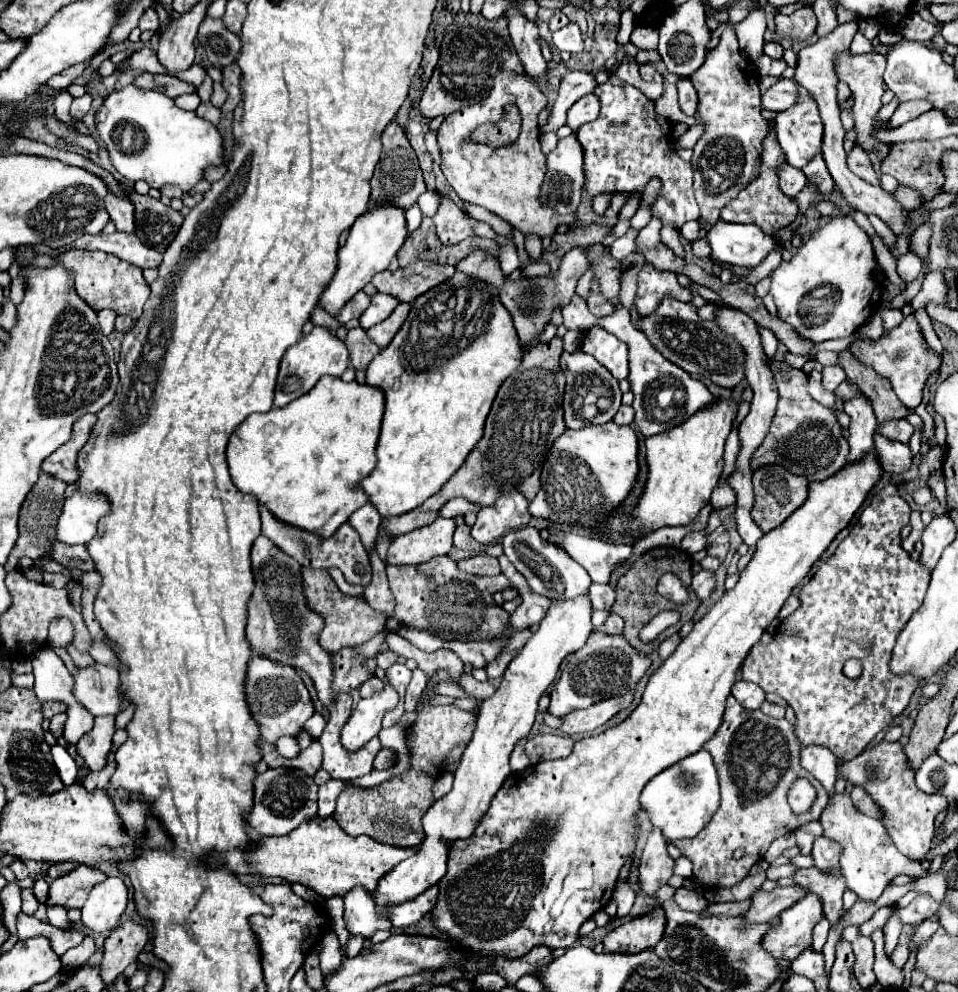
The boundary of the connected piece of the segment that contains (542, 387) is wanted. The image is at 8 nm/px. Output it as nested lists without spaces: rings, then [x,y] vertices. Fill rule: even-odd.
[[[554,337],[554,341],[550,343],[538,343],[526,351],[526,357],[522,359],[518,371],[514,371],[502,383],[496,395],[496,401],[484,427],[482,441],[472,449],[464,465],[450,477],[450,481],[424,505],[400,517],[388,519],[384,525],[390,533],[400,535],[430,525],[436,519],[440,505],[444,505],[448,499],[454,497],[464,497],[478,505],[492,505],[500,497],[500,493],[514,489],[526,493],[528,501],[536,497],[536,493],[540,491],[540,471],[544,457],[550,451],[556,437],[560,437],[566,431],[562,411],[566,377],[558,363],[560,353],[562,353],[562,339],[558,337]],[[532,369],[544,369],[550,375],[530,375]]]

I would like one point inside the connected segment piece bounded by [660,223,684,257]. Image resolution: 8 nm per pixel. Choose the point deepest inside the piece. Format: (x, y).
(669, 233)

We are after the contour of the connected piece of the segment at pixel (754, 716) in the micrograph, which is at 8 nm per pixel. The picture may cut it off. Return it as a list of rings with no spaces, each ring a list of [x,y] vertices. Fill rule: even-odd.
[[[732,695],[726,701],[722,725],[704,749],[714,757],[722,801],[710,823],[696,837],[678,839],[672,845],[694,863],[694,879],[708,887],[732,887],[748,875],[756,861],[764,857],[778,835],[786,835],[810,821],[818,821],[828,803],[828,791],[806,769],[802,769],[794,727],[786,719],[778,721],[766,717],[762,711],[744,709]],[[800,777],[811,781],[818,797],[808,813],[796,815],[788,805],[788,789]],[[736,849],[744,849],[740,859],[732,859]]]

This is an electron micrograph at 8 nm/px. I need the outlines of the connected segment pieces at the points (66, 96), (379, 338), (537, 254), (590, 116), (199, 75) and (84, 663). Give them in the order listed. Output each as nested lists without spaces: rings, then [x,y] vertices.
[[[58,91],[56,97],[54,97],[54,105],[56,105],[56,117],[60,121],[66,121],[68,125],[74,125],[72,123],[72,117],[70,117],[70,103],[72,103],[72,97],[68,91]]]
[[[400,303],[386,321],[382,321],[382,323],[378,323],[378,325],[374,325],[374,327],[368,329],[368,337],[370,337],[380,349],[388,347],[388,343],[394,339],[394,335],[396,335],[398,329],[402,327],[408,311],[410,311],[410,303]]]
[[[526,237],[526,251],[528,251],[530,259],[532,259],[534,263],[538,263],[538,261],[542,259],[542,253],[544,253],[542,241],[540,241],[538,237]]]
[[[586,95],[570,107],[566,125],[576,133],[578,127],[598,119],[598,115],[600,115],[600,99],[596,95]]]
[[[192,65],[190,69],[186,69],[186,71],[178,73],[178,77],[198,87],[198,85],[202,83],[202,79],[204,79],[204,73],[206,73],[206,71],[204,71],[204,67],[202,67],[202,65]]]
[[[70,643],[67,647],[67,652],[73,659],[75,665],[79,668],[86,668],[88,666],[94,665],[95,661],[89,654],[82,654],[80,651],[74,647],[73,643]]]

